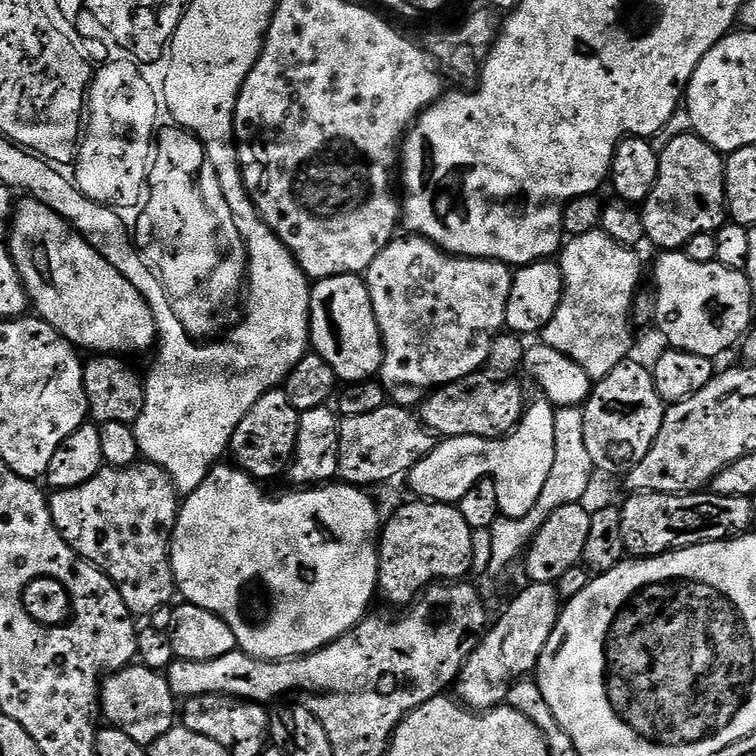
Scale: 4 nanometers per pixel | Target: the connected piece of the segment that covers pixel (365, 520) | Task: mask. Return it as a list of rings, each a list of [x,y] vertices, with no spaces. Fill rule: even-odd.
[[[228,462],[217,463],[212,471],[206,474],[202,486],[198,490],[187,493],[183,497],[180,513],[172,531],[172,573],[176,579],[179,595],[187,603],[202,606],[202,610],[210,610],[234,630],[237,649],[250,654],[259,660],[293,660],[296,656],[308,656],[334,642],[342,634],[346,634],[359,620],[369,615],[372,595],[375,597],[380,583],[380,553],[378,540],[382,531],[382,516],[376,509],[369,493],[355,484],[329,482],[323,486],[305,487],[303,490],[289,490],[275,500],[264,493],[265,485],[252,476],[246,475],[241,468]]]

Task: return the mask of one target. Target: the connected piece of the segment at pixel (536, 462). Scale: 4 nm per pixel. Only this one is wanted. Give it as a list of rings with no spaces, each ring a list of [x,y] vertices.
[[[537,399],[527,405],[515,432],[503,438],[487,440],[477,436],[449,436],[441,439],[436,448],[408,472],[406,483],[417,492],[417,497],[435,500],[437,504],[459,505],[470,486],[491,478],[498,486],[503,515],[522,518],[530,514],[534,502],[538,502],[542,495],[546,478],[550,478],[550,470],[554,470],[554,430],[558,419],[557,409],[551,401]]]

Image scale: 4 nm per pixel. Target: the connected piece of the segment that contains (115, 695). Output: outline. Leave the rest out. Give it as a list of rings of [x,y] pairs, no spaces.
[[[139,662],[103,677],[98,708],[111,727],[120,728],[122,734],[130,734],[134,742],[145,746],[151,746],[178,724],[178,700],[170,690],[167,675],[146,668]]]

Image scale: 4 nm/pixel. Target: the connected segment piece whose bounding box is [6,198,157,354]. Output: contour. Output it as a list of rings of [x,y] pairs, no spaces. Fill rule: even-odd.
[[[24,198],[15,205],[10,227],[12,233],[6,237],[8,252],[12,255],[14,266],[22,278],[24,288],[35,315],[44,320],[54,330],[58,330],[77,349],[89,348],[92,354],[128,354],[124,352],[144,352],[157,343],[156,323],[150,306],[146,306],[146,298],[69,226],[50,206],[31,198]]]

